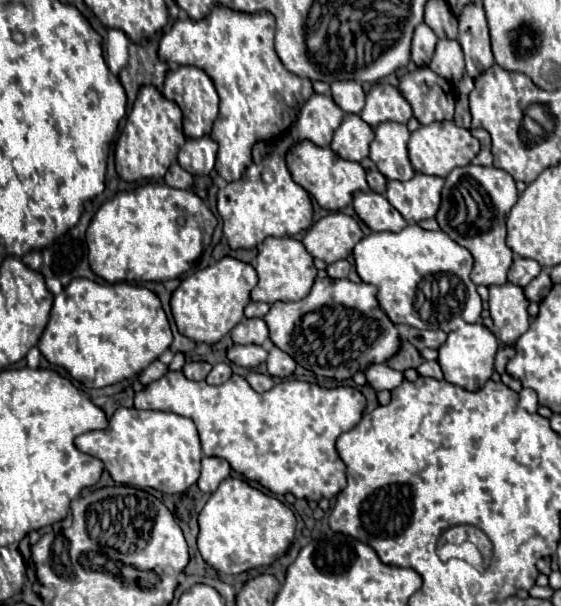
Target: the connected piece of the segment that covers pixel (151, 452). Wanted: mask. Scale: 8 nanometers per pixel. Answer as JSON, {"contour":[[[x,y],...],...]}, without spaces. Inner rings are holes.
{"contour":[[[118,408],[106,430],[92,430],[84,432],[74,440],[74,446],[80,452],[86,452],[90,456],[96,456],[104,462],[104,468],[112,476],[116,484],[128,484],[134,488],[156,488],[164,494],[180,494],[188,486],[196,484],[200,476],[200,460],[202,460],[202,448],[200,438],[194,422],[190,418],[172,414],[172,412],[154,412],[154,410],[138,410],[138,408]]]}

